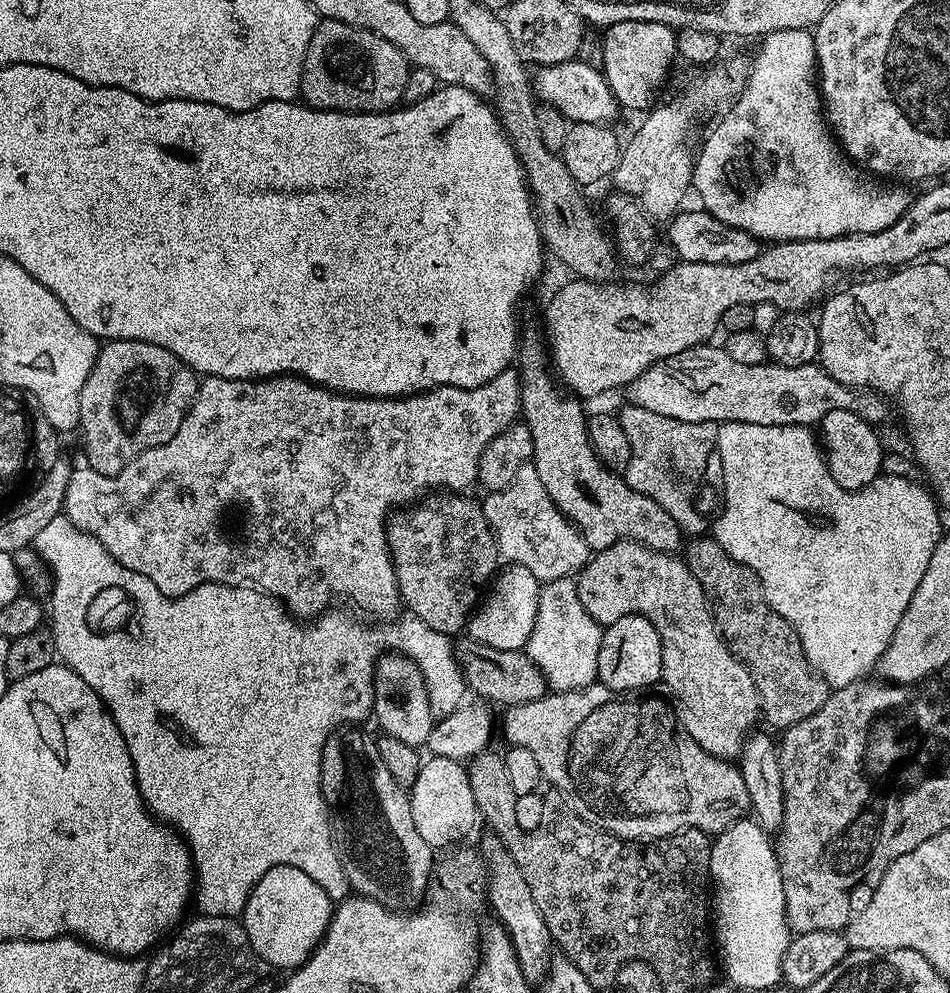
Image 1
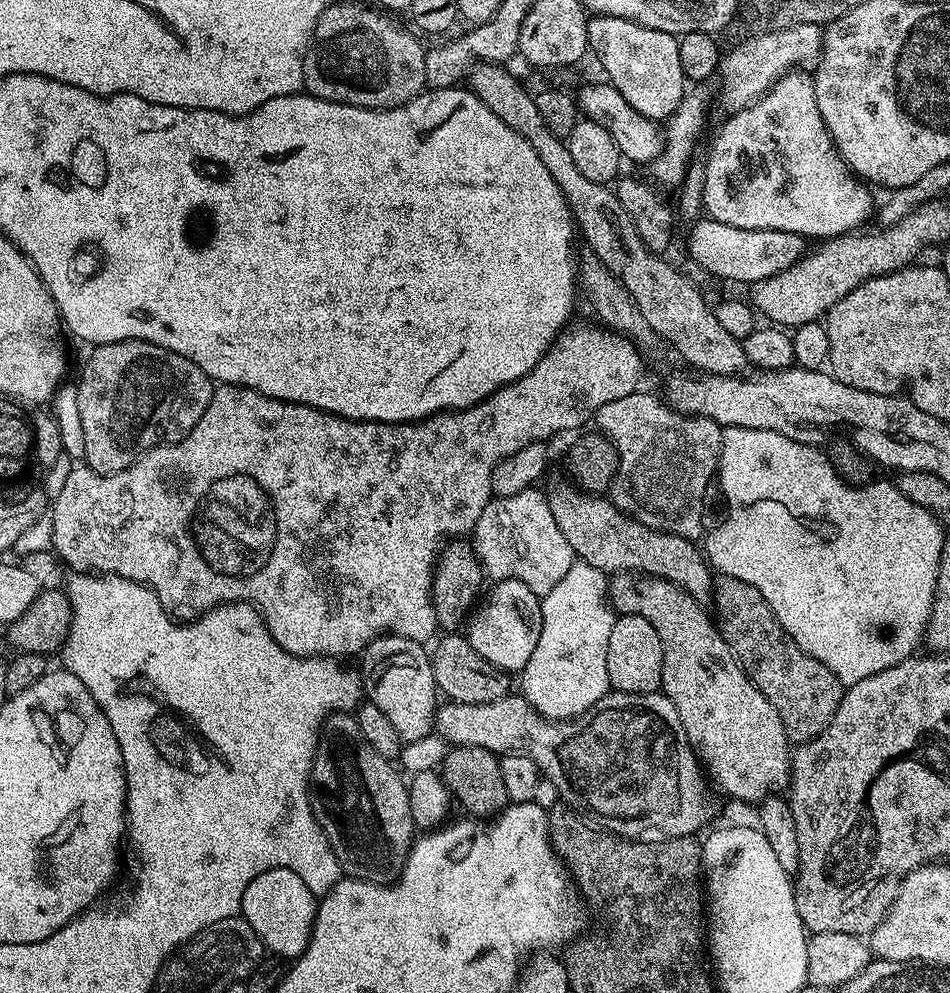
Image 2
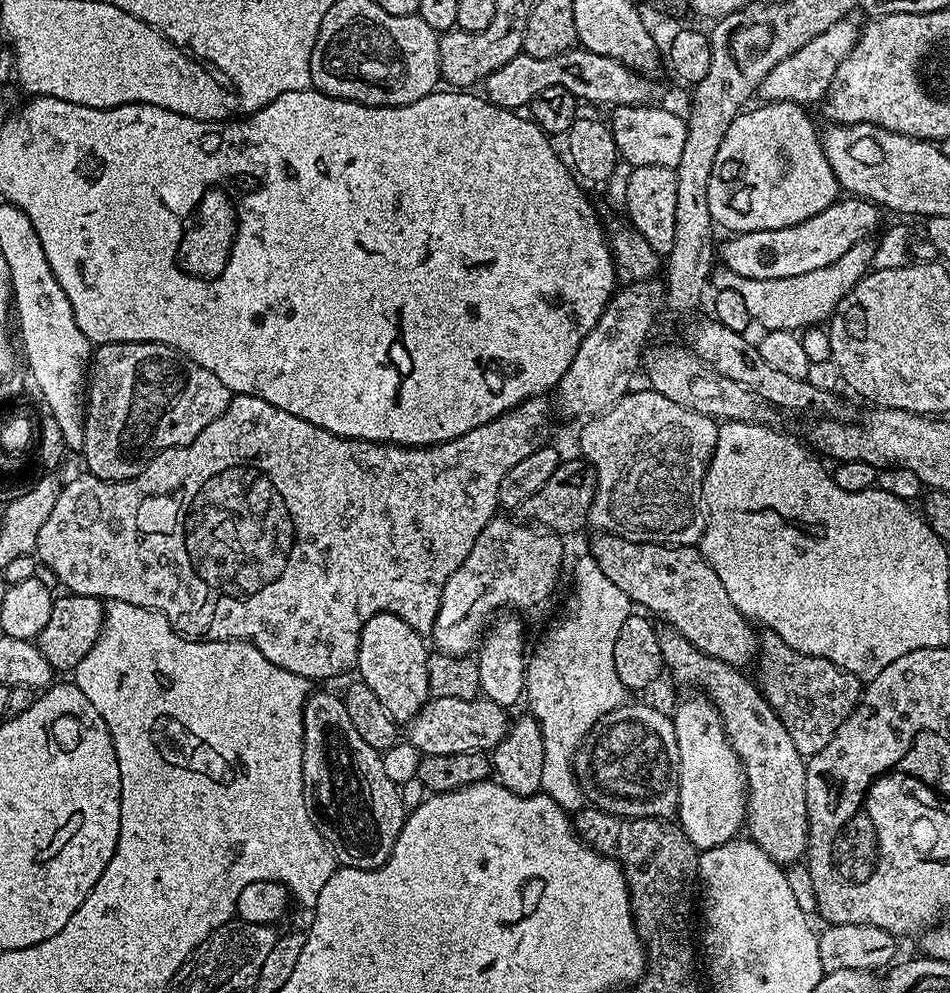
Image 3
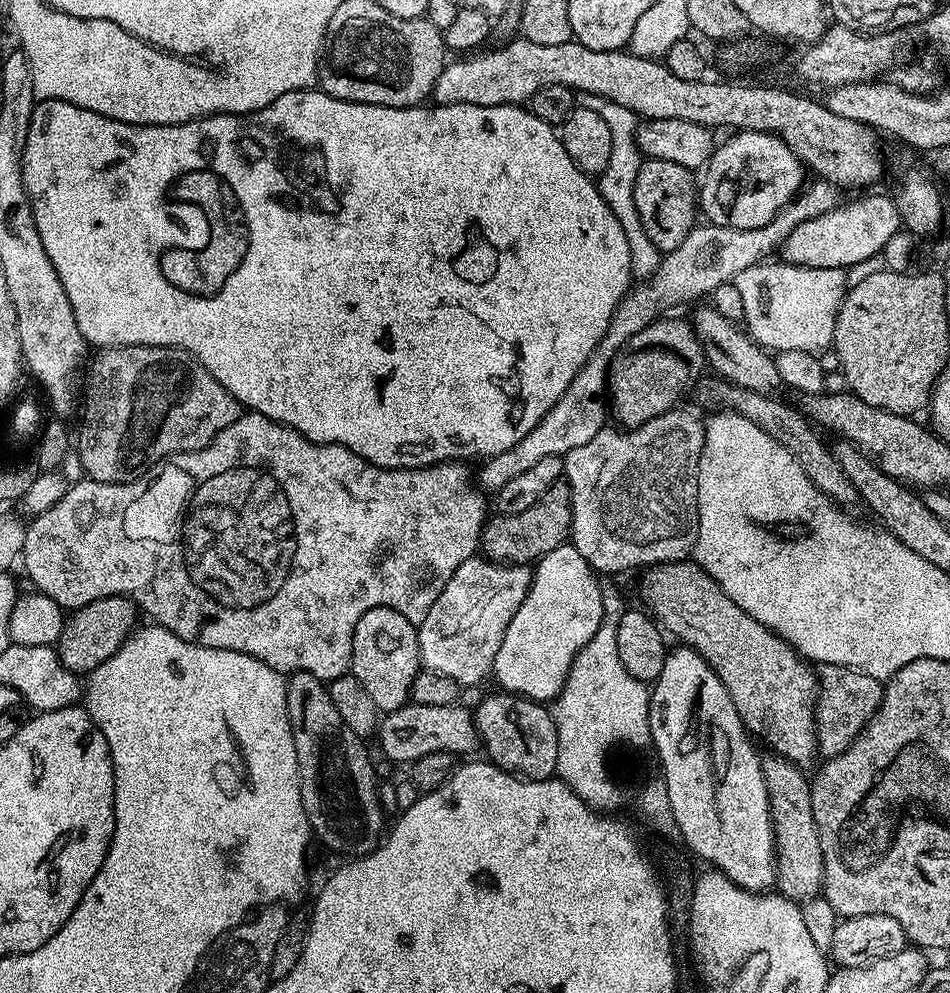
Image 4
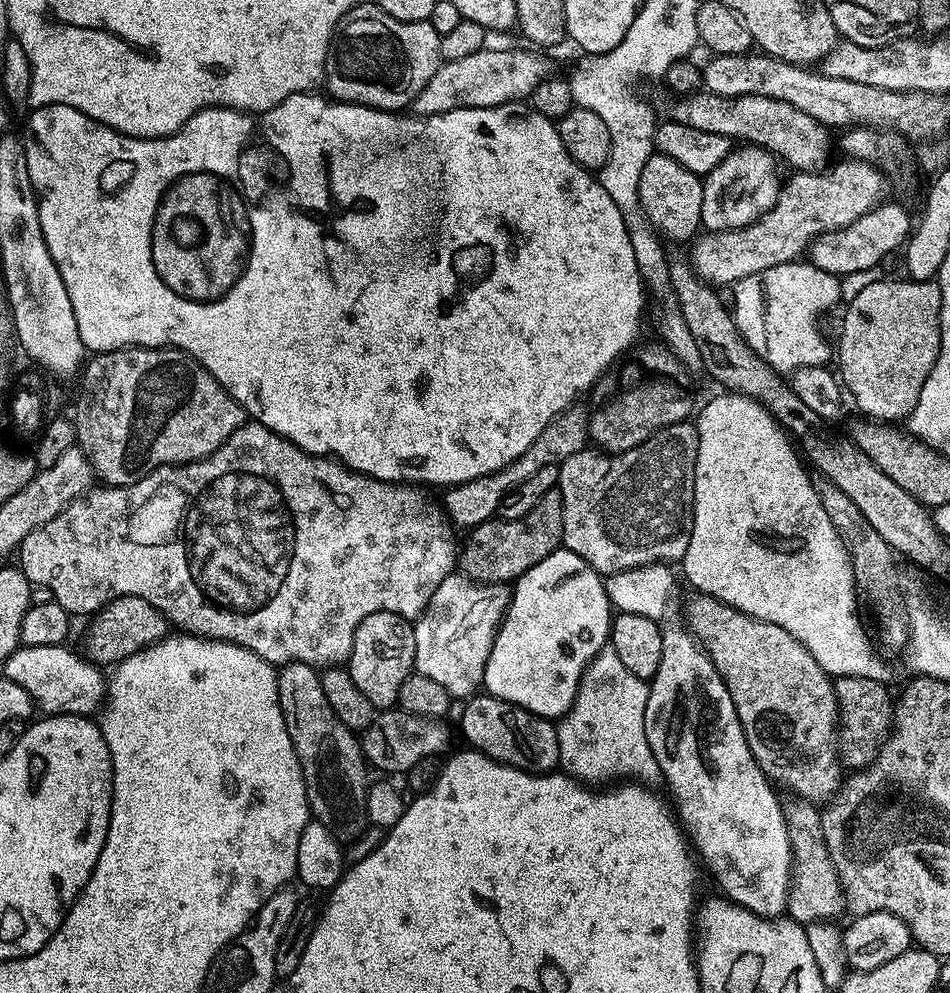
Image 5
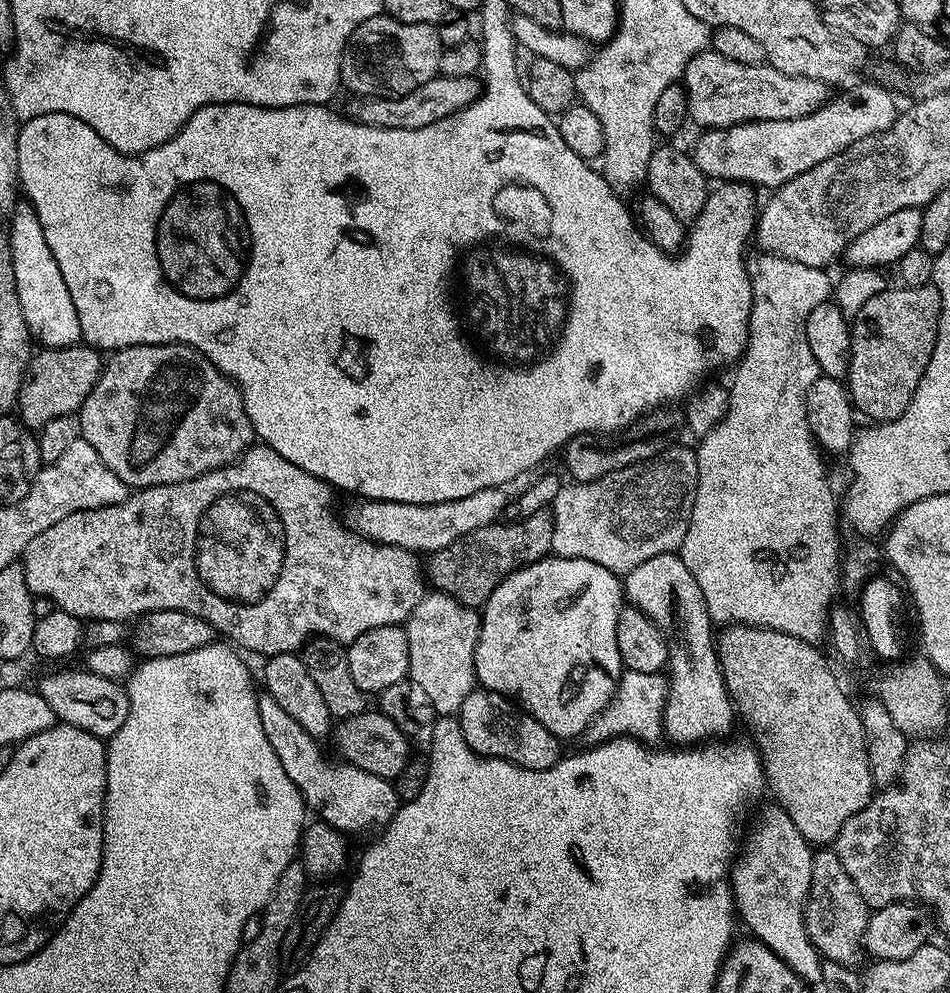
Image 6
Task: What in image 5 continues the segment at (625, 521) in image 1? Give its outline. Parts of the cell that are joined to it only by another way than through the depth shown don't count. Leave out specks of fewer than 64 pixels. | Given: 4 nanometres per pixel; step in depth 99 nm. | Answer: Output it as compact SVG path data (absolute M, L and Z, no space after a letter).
M696 594L693 597L691 633L714 662L722 682L726 682L734 710L738 710L738 722L742 722L746 742L760 769L773 785L781 789L789 788L796 795L793 797L801 801L831 801L842 788L842 756L838 751L840 707L836 701L833 677L822 670L814 654L810 654L810 650L806 650L806 646L802 646L794 634L782 630L782 626L774 626L774 622L762 622L709 596Z

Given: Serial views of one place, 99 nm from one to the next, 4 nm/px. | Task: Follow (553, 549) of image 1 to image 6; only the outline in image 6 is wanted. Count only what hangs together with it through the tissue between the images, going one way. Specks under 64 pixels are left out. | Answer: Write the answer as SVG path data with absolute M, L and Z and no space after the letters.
M435 590L421 596L418 606L408 615L408 676L426 694L433 713L442 716L459 713L462 702L477 687L476 643L480 618L477 609Z

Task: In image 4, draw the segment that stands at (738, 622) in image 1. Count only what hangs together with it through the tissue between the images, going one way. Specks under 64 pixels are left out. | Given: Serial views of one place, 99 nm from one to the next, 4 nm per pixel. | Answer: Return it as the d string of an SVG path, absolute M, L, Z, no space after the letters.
M822 664L818 668L816 694L816 747L819 755L831 758L842 754L860 736L860 731L870 722L884 697L884 684L870 678L857 668Z

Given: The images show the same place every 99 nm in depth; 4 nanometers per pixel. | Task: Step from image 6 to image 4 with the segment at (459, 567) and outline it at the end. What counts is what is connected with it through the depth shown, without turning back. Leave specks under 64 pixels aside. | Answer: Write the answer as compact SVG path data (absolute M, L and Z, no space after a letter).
M561 482L554 485L538 502L534 502L530 510L522 510L522 514L493 515L493 520L491 517L485 523L484 532L480 535L483 555L498 564L528 566L540 557L550 554L550 550L569 539L572 531L571 502L567 483Z

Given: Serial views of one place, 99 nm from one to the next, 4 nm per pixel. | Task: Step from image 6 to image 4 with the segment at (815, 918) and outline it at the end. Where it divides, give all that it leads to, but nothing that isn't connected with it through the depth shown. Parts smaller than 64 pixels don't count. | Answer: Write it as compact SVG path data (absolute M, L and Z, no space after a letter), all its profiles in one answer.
M775 754L762 760L764 781L770 802L772 829L776 839L776 884L779 895L789 900L803 902L811 896L821 895L824 887L824 859L822 842L818 838L818 826L814 822L812 785L797 765Z

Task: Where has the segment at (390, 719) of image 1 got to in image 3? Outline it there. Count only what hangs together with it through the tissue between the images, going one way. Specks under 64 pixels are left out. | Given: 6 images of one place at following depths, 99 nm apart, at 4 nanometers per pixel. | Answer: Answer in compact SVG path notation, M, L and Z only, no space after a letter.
M379 612L362 626L360 649L356 659L356 668L360 672L359 679L370 690L382 706L386 706L386 714L395 720L397 725L407 725L408 721L422 710L422 706L430 699L428 691L428 657L429 645L424 645L425 637L415 632L402 618L389 612Z

